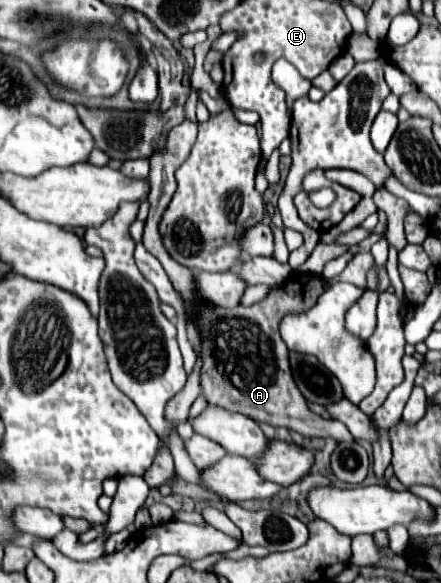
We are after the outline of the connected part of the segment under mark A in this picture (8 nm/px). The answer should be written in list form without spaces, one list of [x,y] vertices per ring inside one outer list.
[[[181,123],[173,127],[165,137],[165,147],[157,149],[151,155],[151,193],[149,193],[149,217],[145,221],[143,231],[143,245],[145,249],[159,259],[163,265],[169,281],[173,283],[173,289],[181,295],[187,323],[195,323],[201,337],[201,393],[209,405],[223,407],[227,411],[243,413],[259,423],[269,423],[273,427],[287,427],[291,431],[297,431],[301,435],[309,437],[333,437],[335,441],[353,439],[349,429],[337,421],[337,419],[323,419],[309,411],[305,397],[293,383],[291,367],[289,367],[289,349],[285,341],[279,335],[279,323],[285,315],[297,315],[313,307],[317,297],[329,283],[335,283],[335,279],[325,281],[319,275],[303,275],[293,273],[285,283],[283,289],[273,291],[263,301],[259,301],[253,307],[215,307],[207,303],[201,295],[197,295],[197,283],[195,273],[177,261],[171,259],[167,253],[159,223],[165,213],[165,207],[169,205],[173,193],[175,193],[175,169],[187,159],[189,147],[193,147],[193,139],[197,137],[197,125],[193,123]]]

